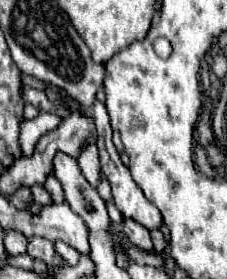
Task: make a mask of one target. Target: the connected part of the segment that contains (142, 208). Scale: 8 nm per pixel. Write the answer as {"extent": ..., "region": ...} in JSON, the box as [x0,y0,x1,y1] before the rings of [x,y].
{"extent":[93,102,163,230],"region":[[[95,102],[93,106],[93,118],[95,118],[95,126],[97,126],[97,148],[99,148],[99,156],[101,156],[101,172],[107,174],[109,178],[109,184],[113,188],[113,198],[115,198],[115,206],[121,210],[121,214],[125,218],[131,218],[131,220],[137,220],[139,224],[143,224],[147,230],[155,230],[163,224],[163,218],[161,218],[161,212],[157,210],[157,206],[153,202],[149,202],[145,198],[145,194],[141,192],[141,188],[135,184],[129,168],[121,162],[121,156],[113,144],[113,130],[111,130],[111,124],[109,124],[109,114],[107,114],[107,108],[101,104],[101,102]]]}

